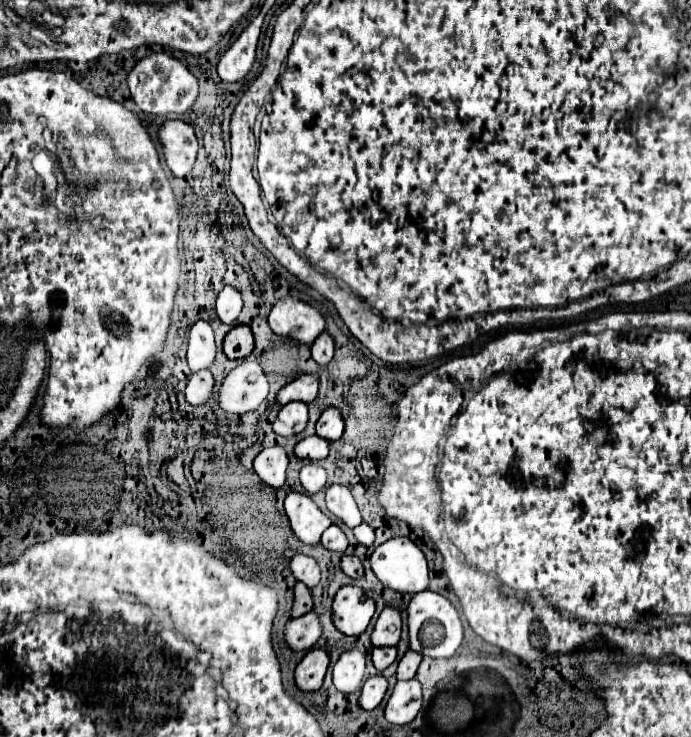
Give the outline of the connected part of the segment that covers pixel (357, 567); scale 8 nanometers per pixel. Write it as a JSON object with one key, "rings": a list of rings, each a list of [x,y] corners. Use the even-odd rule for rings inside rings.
{"rings":[[[344,555],[342,557],[342,563],[340,563],[340,569],[352,577],[352,579],[358,579],[364,575],[364,569],[362,569],[362,563],[358,557],[352,557],[352,555]]]}

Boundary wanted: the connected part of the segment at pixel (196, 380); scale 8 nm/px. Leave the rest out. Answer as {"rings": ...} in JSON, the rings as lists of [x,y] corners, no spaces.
{"rings":[[[198,371],[192,373],[188,383],[186,383],[186,401],[190,405],[202,405],[212,397],[212,389],[214,389],[214,377],[210,371]]]}

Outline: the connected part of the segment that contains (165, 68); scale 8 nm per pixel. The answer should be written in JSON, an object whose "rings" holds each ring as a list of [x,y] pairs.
{"rings":[[[152,53],[140,59],[134,69],[128,73],[128,89],[134,103],[144,113],[152,115],[166,115],[166,113],[186,113],[198,97],[198,79],[188,71],[184,63],[166,55],[166,53]]]}

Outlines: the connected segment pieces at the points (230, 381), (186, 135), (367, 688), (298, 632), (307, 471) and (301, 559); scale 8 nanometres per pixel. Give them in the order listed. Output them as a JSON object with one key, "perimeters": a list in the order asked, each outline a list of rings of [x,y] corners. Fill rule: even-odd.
{"perimeters":[[[[244,359],[218,387],[218,407],[226,413],[242,415],[260,407],[268,397],[268,379],[256,361]]],[[[172,119],[158,127],[158,141],[162,145],[164,161],[174,177],[186,177],[194,165],[198,141],[192,125]]],[[[382,675],[370,677],[370,679],[364,683],[364,687],[362,687],[358,705],[360,705],[364,711],[376,709],[376,707],[382,703],[384,695],[386,695],[386,687],[388,687],[388,681],[386,681]]],[[[306,613],[298,619],[292,619],[286,623],[284,629],[284,639],[290,649],[294,651],[308,651],[314,647],[314,643],[322,635],[322,625],[316,613]]],[[[308,463],[300,471],[300,483],[306,489],[306,493],[318,493],[326,487],[326,471],[316,463]]],[[[294,555],[290,561],[290,571],[292,571],[294,579],[308,585],[308,589],[316,587],[320,581],[320,567],[312,557]]]]}

